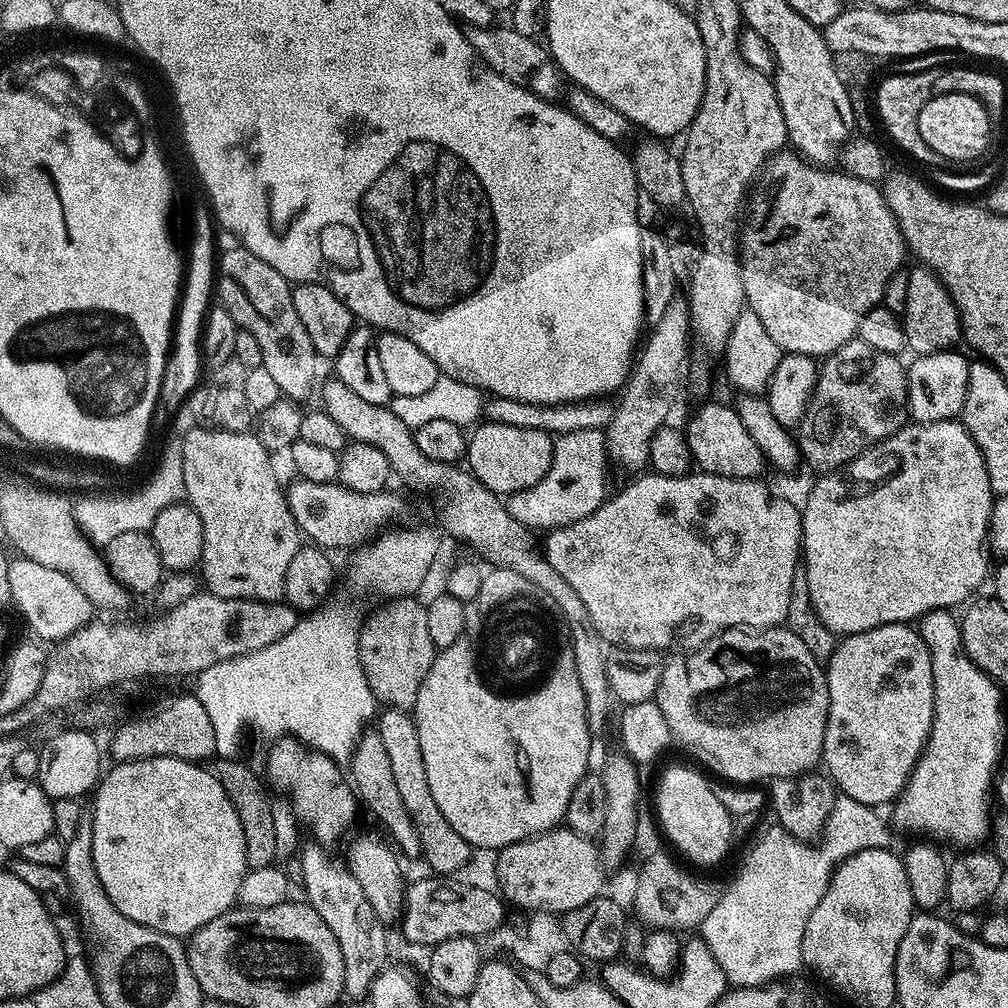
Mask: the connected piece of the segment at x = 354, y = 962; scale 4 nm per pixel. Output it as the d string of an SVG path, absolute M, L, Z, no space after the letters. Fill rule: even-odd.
M315 842L300 852L300 876L304 879L303 899L318 910L318 918L330 926L334 938L338 938L338 950L342 950L344 963L344 996L367 997L372 991L374 978L389 963L388 936L386 925L374 914L370 902L366 902L366 894L362 886L358 886L358 878L343 863L340 864L331 856L327 847Z

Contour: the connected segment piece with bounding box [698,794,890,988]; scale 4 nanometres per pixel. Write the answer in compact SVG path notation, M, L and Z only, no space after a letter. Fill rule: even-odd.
M840 794L828 815L821 848L812 848L816 846L794 838L779 826L773 826L753 846L736 881L722 892L698 929L729 985L759 988L799 973L796 971L802 968L802 934L810 914L814 914L814 906L826 894L832 873L848 856L867 848L889 847L889 821L876 812L879 811L873 805L854 802L854 798Z

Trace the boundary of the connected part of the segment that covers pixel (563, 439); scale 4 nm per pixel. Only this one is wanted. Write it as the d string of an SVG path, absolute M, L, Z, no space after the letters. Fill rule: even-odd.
M574 430L565 436L555 437L552 446L552 465L548 473L542 478L542 482L534 482L534 486L507 497L506 503L510 518L522 522L524 528L551 530L570 526L574 522L594 514L594 510L601 508L604 501L610 496L610 491L608 492L608 464L610 465L608 441L603 431Z

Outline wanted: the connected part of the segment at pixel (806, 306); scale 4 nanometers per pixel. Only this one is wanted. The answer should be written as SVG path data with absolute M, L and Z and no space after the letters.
M792 150L777 152L766 165L766 176L767 172L768 197L765 198L764 204L753 206L748 221L747 216L743 221L742 231L738 237L744 299L750 311L758 314L762 326L769 332L770 338L778 343L783 353L800 353L813 358L823 358L836 352L846 342L852 340L856 336L857 327L864 315L881 303L887 283L890 282L893 275L904 268L904 256L906 257L904 236L900 233L900 226L893 218L892 211L888 209L887 202L884 201L883 191L875 183L862 181L843 170L829 170L824 166L809 164L803 156Z

